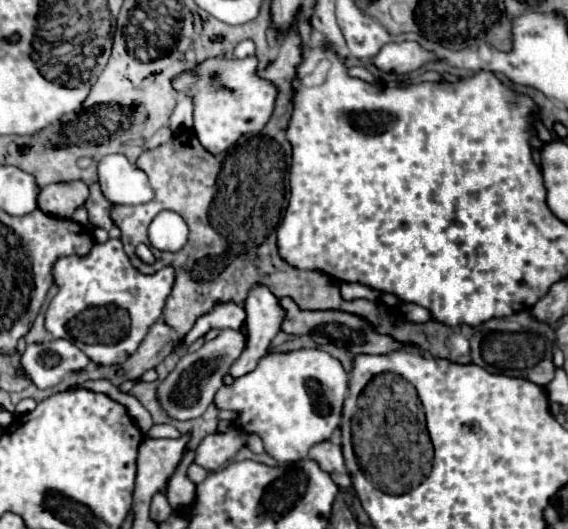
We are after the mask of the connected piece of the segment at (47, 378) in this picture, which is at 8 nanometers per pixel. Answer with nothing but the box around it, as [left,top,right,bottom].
[16,339,90,389]

